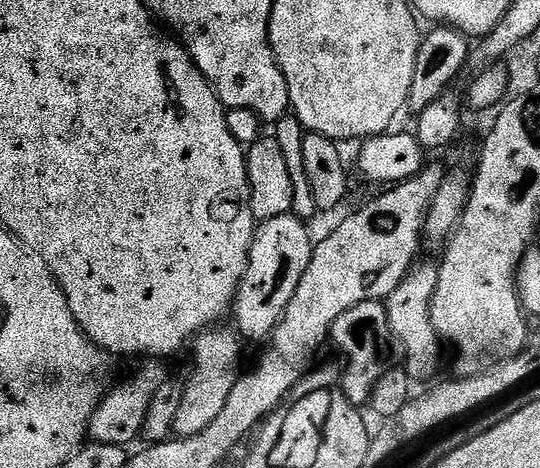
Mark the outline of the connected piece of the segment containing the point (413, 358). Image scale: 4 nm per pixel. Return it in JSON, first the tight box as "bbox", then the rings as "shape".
{"bbox":[385,262,441,383],"shape":[[[420,262],[407,272],[403,284],[385,300],[389,328],[402,348],[402,358],[407,361],[405,370],[408,380],[423,383],[439,371],[439,347],[441,340],[431,320],[431,302],[439,280],[439,266],[436,262]]]}

